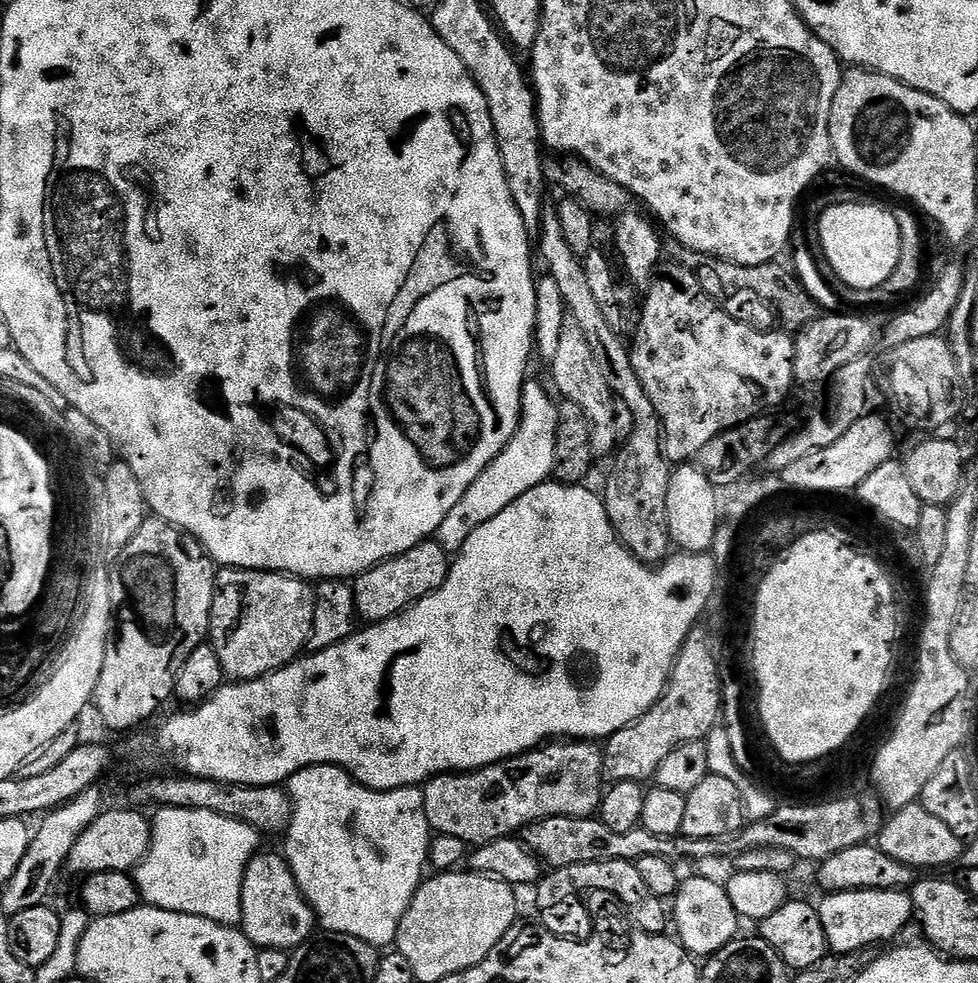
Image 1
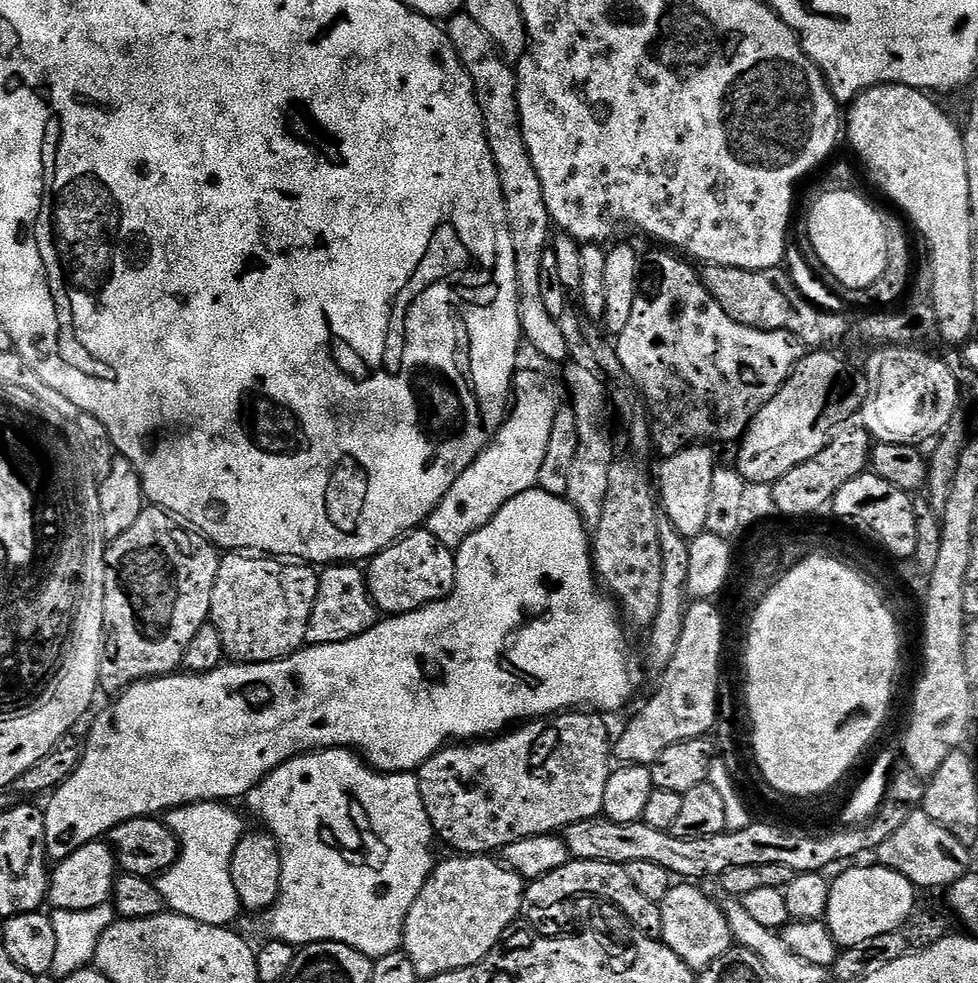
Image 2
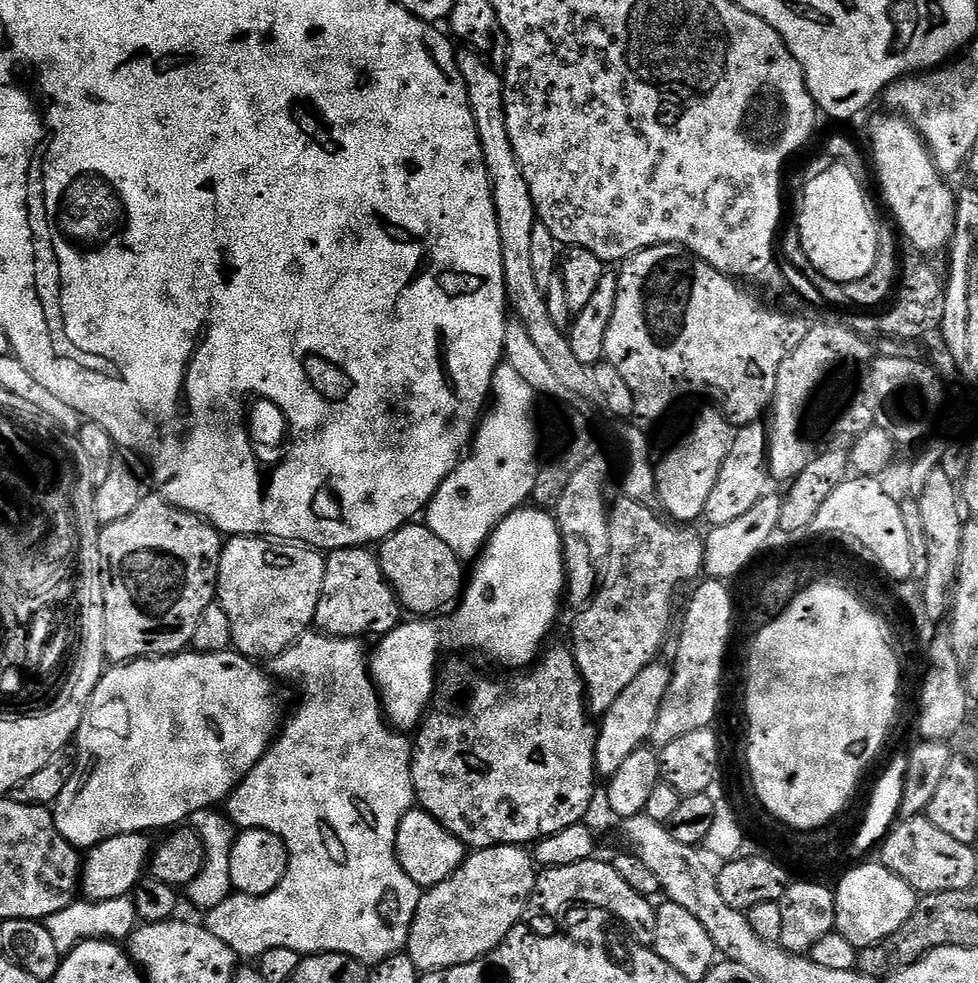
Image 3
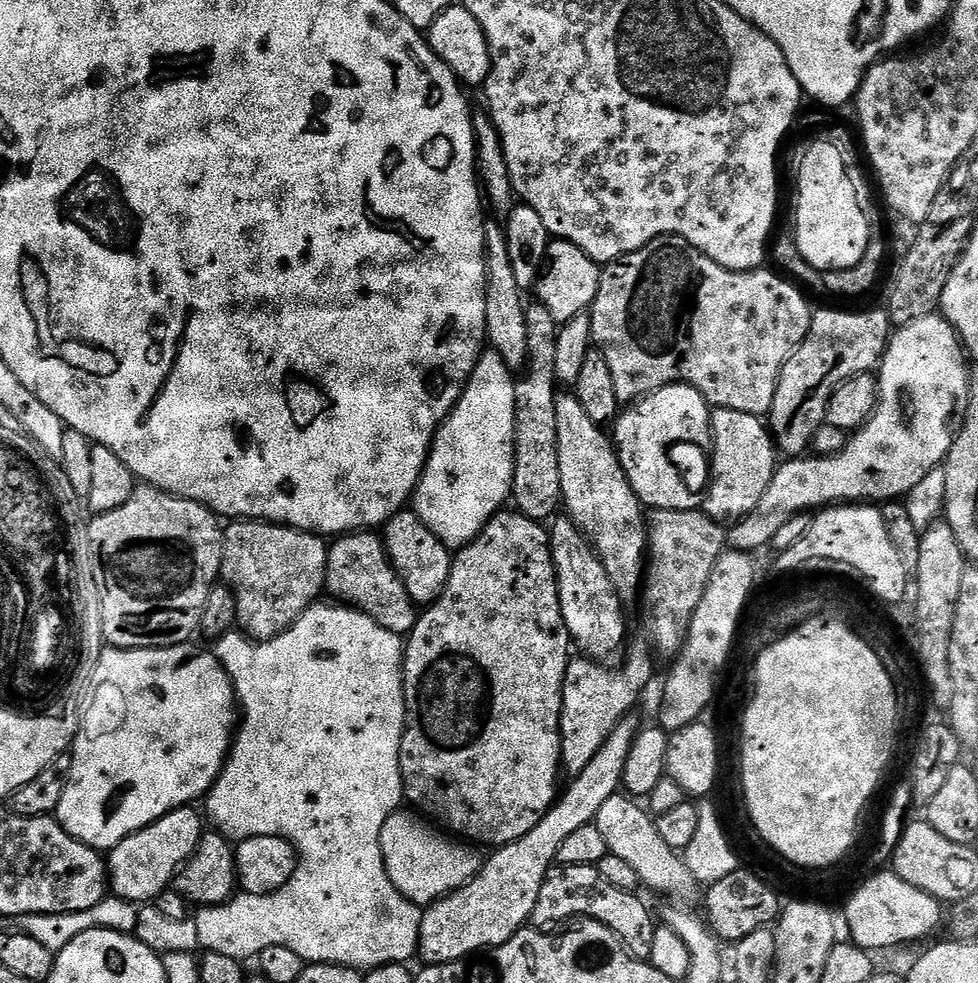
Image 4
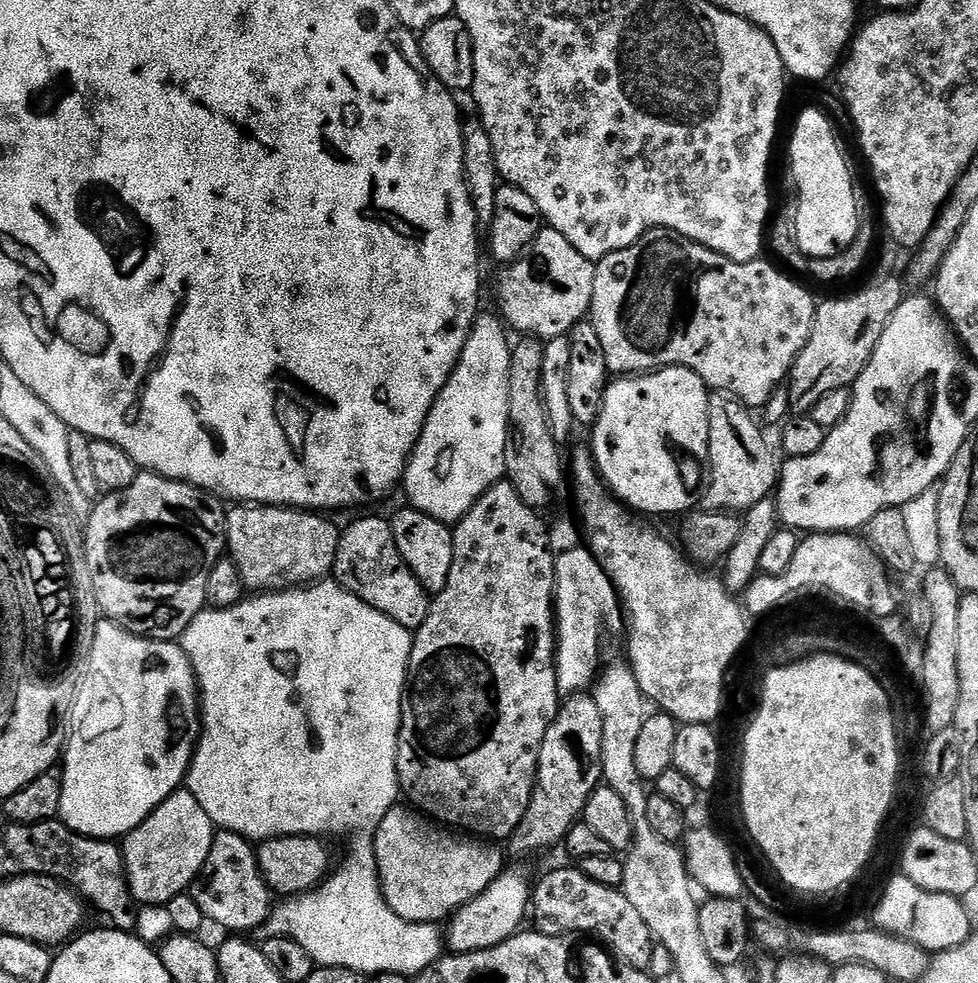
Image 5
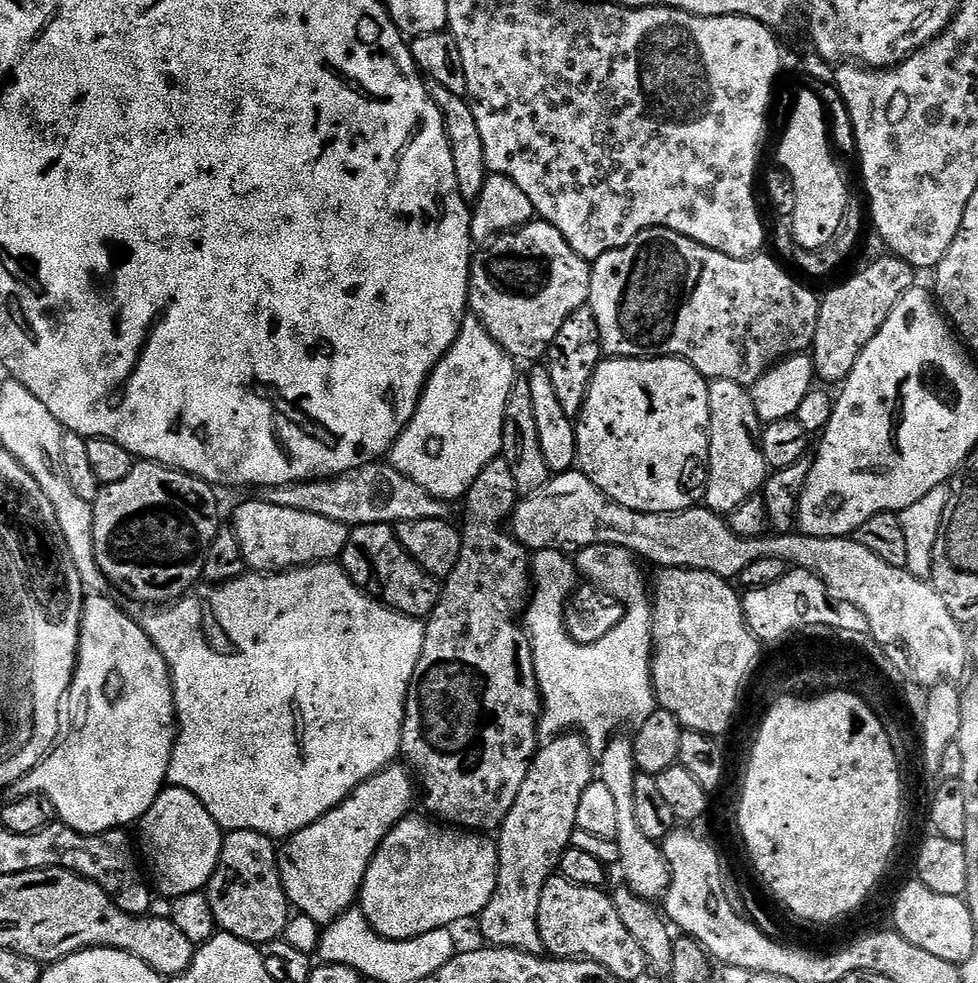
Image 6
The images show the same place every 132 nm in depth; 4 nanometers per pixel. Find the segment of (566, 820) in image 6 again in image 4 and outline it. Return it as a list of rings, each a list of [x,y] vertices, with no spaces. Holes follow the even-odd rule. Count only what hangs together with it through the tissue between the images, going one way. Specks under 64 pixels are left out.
[[[636,648],[628,656],[628,661],[624,664],[621,672],[611,672],[608,666],[595,660],[587,658],[569,659],[568,669],[564,675],[564,697],[562,698],[562,710],[560,711],[560,759],[565,773],[569,772],[569,777],[579,776],[586,766],[590,766],[590,758],[602,750],[606,738],[618,726],[618,722],[624,719],[633,711],[636,699],[640,696],[640,691],[652,680],[652,660],[643,652]]]

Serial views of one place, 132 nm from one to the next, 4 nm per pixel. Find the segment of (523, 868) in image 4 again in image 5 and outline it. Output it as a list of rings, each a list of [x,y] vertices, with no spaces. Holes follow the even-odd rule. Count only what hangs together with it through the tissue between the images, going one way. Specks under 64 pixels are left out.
[[[509,867],[482,894],[466,902],[447,921],[446,948],[449,953],[477,952],[498,946],[521,931],[524,915],[530,912],[530,880]]]

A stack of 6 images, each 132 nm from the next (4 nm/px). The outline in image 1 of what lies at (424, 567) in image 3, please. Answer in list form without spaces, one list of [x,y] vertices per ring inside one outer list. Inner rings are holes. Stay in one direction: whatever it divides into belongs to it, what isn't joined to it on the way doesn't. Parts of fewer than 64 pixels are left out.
[[[434,538],[423,540],[418,546],[406,550],[393,560],[386,560],[376,565],[368,572],[363,572],[355,577],[354,591],[356,593],[356,615],[361,621],[368,624],[377,624],[386,618],[394,618],[399,612],[404,612],[410,605],[418,603],[426,594],[438,590],[446,582],[450,567],[450,553],[439,544]]]

